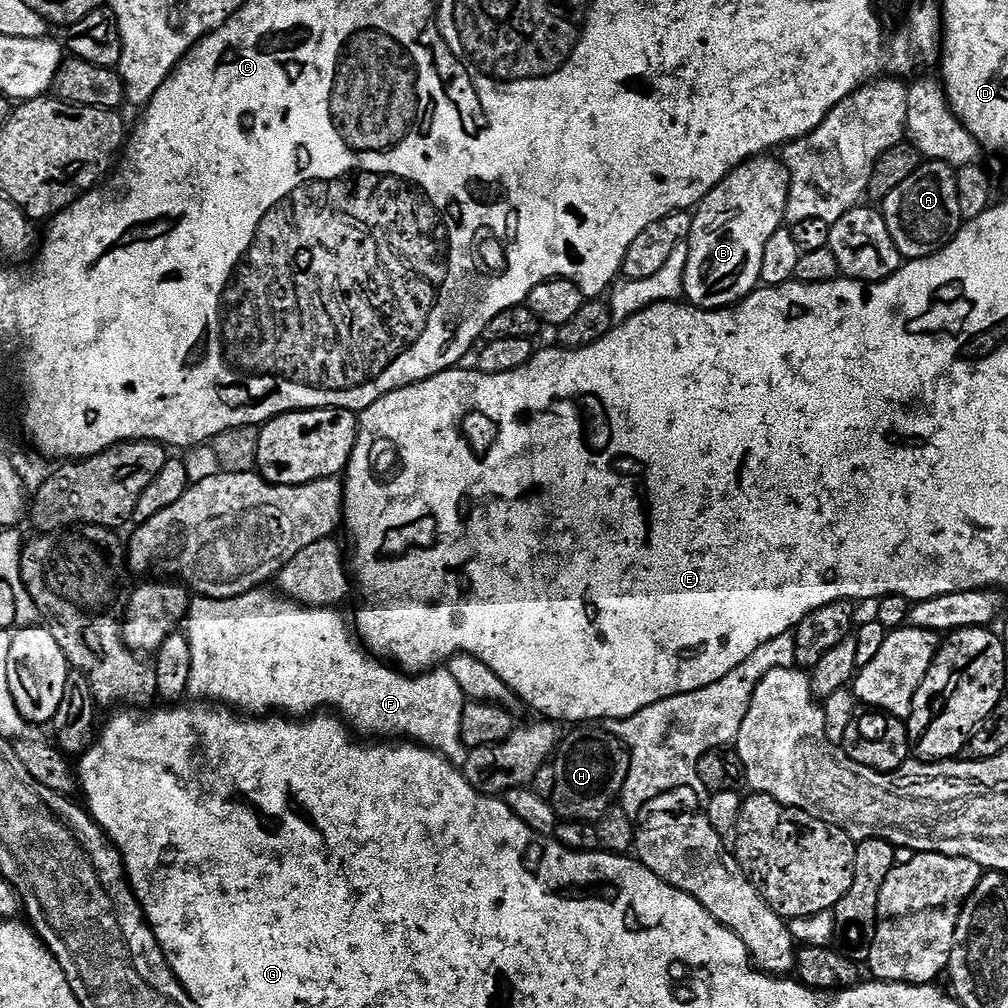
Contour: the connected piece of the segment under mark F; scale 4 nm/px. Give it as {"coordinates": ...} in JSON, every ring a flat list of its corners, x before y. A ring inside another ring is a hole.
{"coordinates":[[253,590,229,600,201,596,189,603,186,621,190,642,189,697,205,696,208,699,205,701,227,706,240,714,272,713,307,718,328,709,343,717,349,729,361,737,403,738,431,748,451,764,462,766,466,762,470,751,462,742,462,710,466,697,447,667,405,674,399,667,369,655,354,635,349,617,347,620,335,607,308,608,281,598,275,591,264,591,268,590]]}

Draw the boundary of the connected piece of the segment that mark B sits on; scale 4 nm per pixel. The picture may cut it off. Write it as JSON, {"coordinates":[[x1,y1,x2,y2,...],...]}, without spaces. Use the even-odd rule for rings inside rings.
{"coordinates":[[765,154,738,166,695,209,687,238,688,261,684,267,684,296,693,308,730,308,756,291,762,274,766,242,785,223,788,205,788,174,775,155]]}

